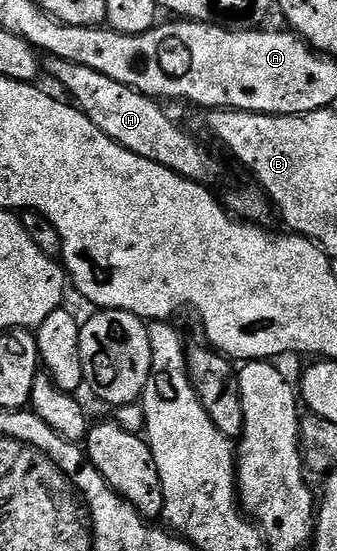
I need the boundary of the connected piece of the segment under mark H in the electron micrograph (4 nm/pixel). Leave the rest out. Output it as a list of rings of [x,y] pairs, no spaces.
[[[50,53],[44,54],[40,63],[42,70],[46,74],[49,72],[70,93],[68,96],[87,115],[87,119],[91,119],[91,123],[95,123],[95,127],[99,127],[103,135],[107,135],[127,151],[143,159],[151,159],[151,163],[159,163],[189,181],[210,183],[209,181],[216,179],[217,165],[209,158],[208,151],[187,130],[180,129],[157,106],[160,104],[154,98],[123,83],[115,83],[115,79],[107,79],[107,75],[99,75],[99,71],[91,71],[91,67],[67,63],[67,59],[59,59]]]

